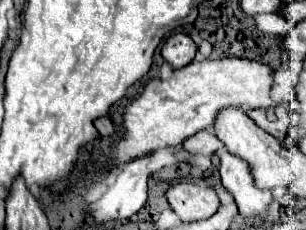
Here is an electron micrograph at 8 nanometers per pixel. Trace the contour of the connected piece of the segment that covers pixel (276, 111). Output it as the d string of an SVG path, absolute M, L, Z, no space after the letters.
M283 106L277 108L269 108L269 110L249 110L247 112L251 120L257 122L259 128L263 128L265 132L269 132L271 136L275 136L277 140L285 140L287 136L287 128L289 128L289 110Z

